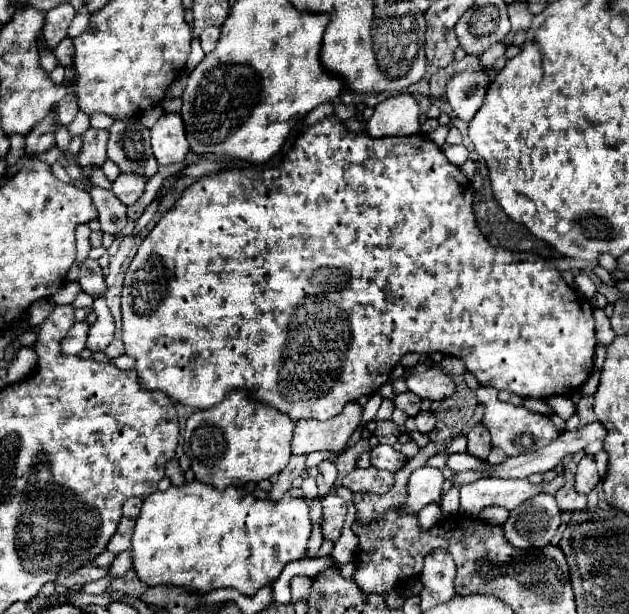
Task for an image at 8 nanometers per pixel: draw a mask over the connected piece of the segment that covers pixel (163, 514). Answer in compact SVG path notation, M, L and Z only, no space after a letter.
M192 481L182 487L170 487L166 493L156 491L144 499L132 535L132 569L140 579L152 577L142 579L148 587L164 583L184 587L188 593L208 593L220 587L232 587L246 597L254 597L260 587L266 587L278 579L286 563L306 557L310 533L312 519L306 499L294 499L286 493L280 503L274 503L266 499L254 499L244 489L220 491L210 485L202 485L200 481Z

